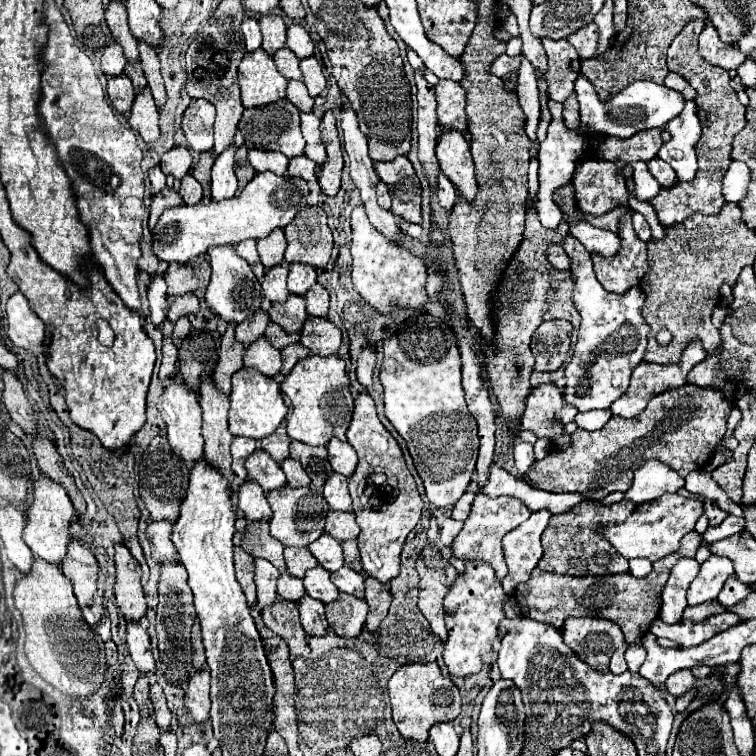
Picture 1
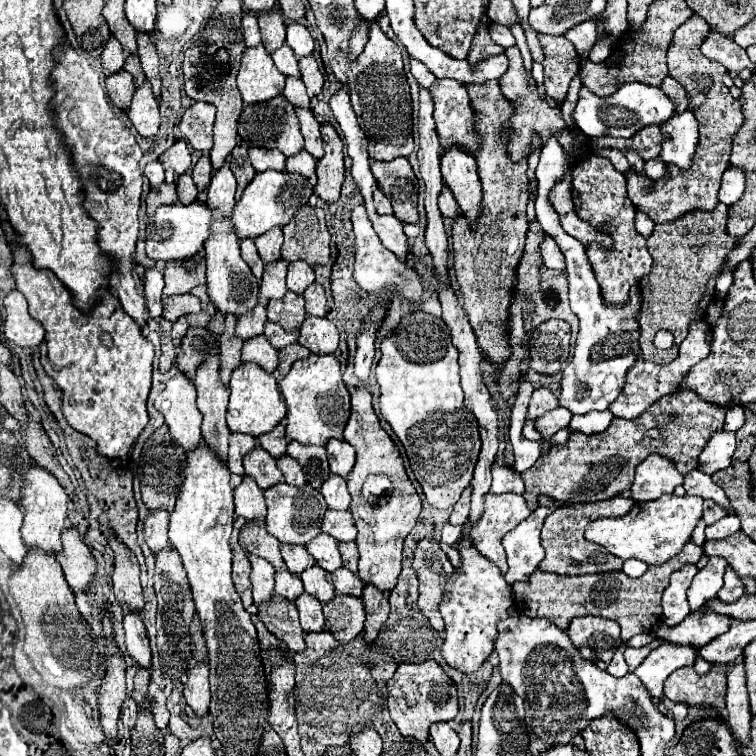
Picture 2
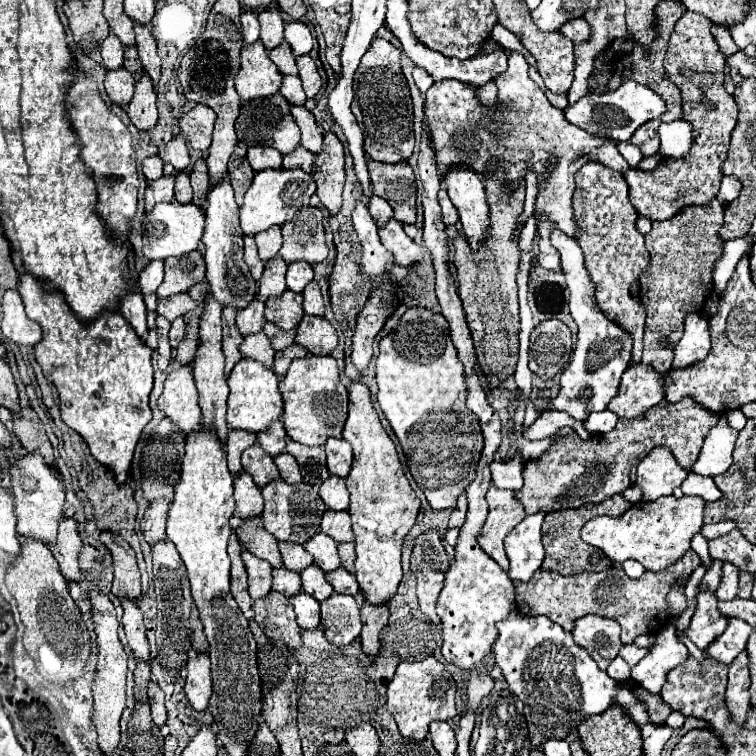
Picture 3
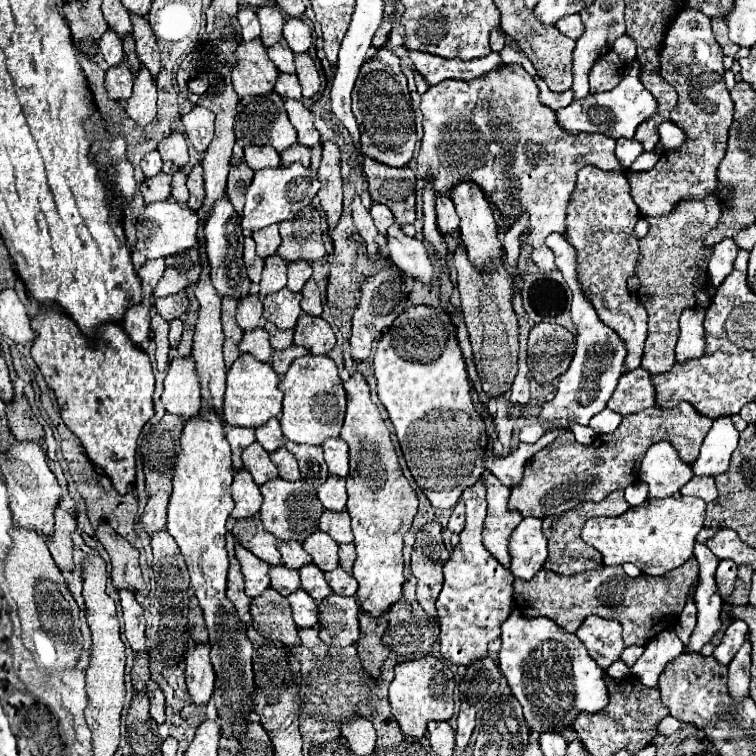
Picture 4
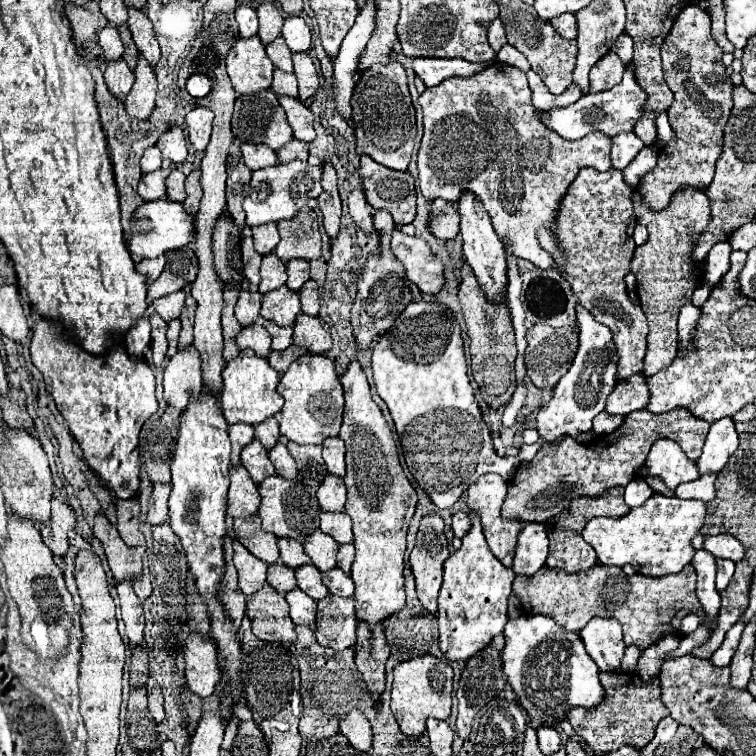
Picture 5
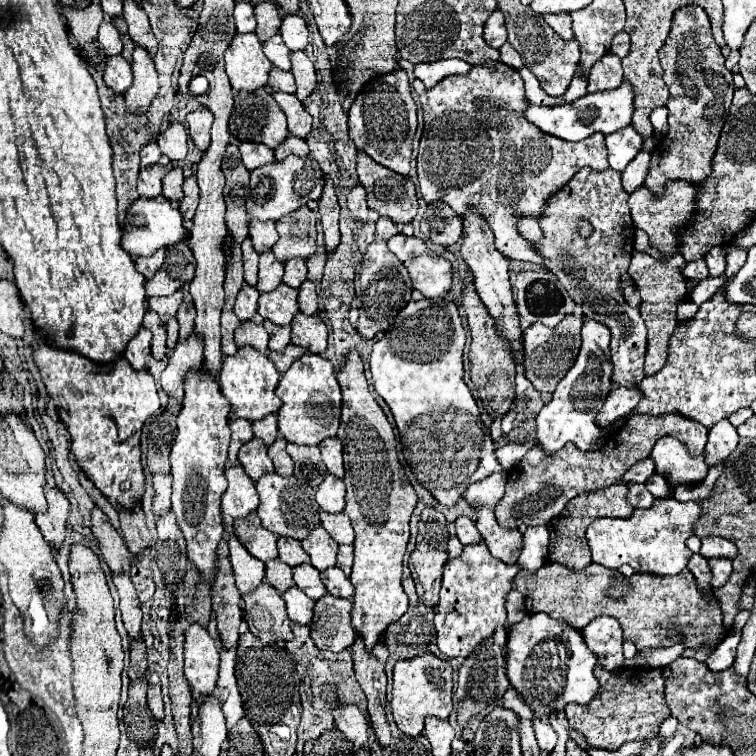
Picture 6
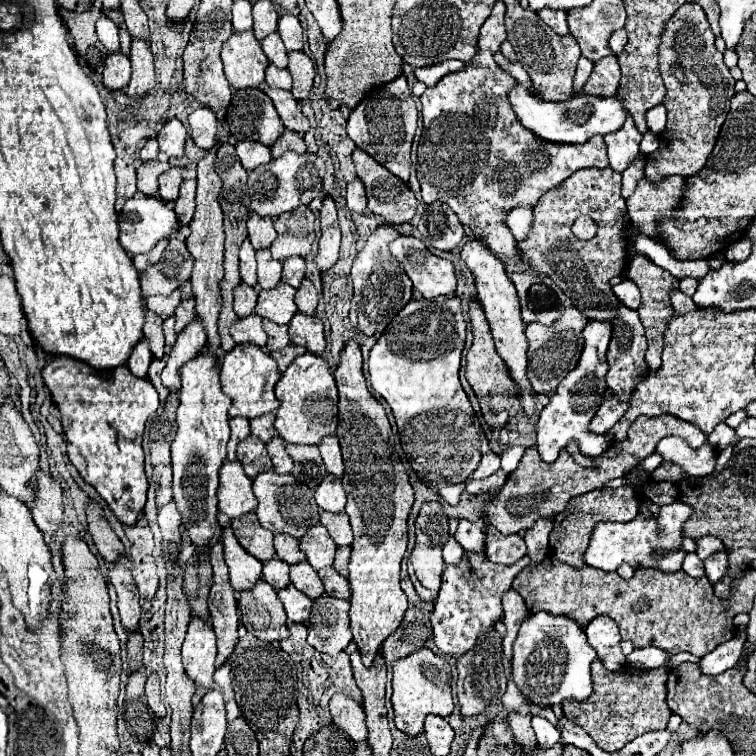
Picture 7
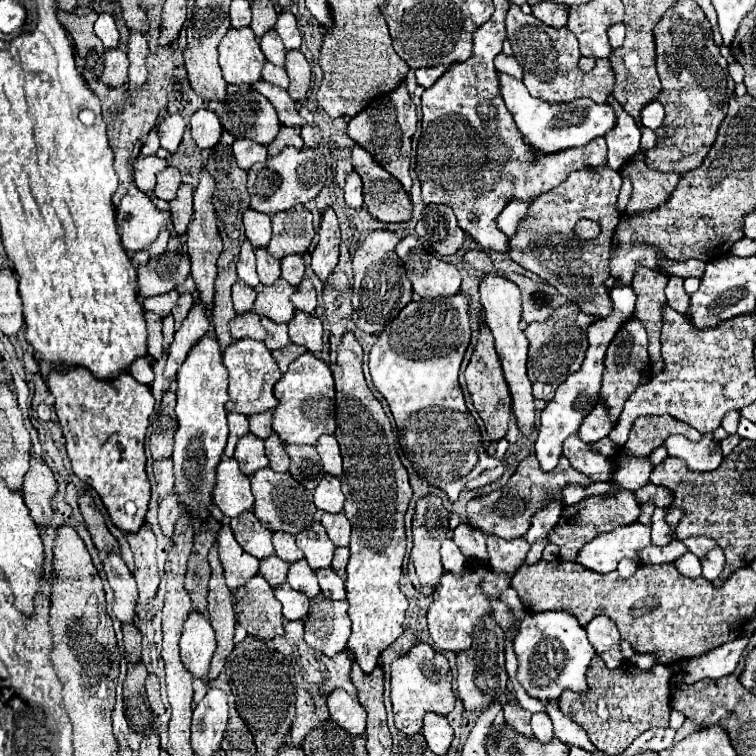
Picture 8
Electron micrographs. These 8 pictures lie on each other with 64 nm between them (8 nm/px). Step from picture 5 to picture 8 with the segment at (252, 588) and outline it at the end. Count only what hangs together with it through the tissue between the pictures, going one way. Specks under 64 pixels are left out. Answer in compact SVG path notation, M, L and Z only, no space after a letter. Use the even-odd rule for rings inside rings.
M224 524L218 532L218 552L226 572L226 584L230 590L244 586L252 576L258 574L260 560L256 560L254 556L248 556L248 552L240 548L228 524Z

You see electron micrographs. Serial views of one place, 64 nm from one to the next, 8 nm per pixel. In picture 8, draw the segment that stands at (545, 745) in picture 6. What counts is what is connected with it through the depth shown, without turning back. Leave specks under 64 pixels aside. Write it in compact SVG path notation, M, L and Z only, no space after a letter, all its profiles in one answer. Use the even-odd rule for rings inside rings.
M534 714L532 716L532 730L534 730L534 736L540 740L540 742L548 742L554 738L554 730L552 730L552 720L548 714Z

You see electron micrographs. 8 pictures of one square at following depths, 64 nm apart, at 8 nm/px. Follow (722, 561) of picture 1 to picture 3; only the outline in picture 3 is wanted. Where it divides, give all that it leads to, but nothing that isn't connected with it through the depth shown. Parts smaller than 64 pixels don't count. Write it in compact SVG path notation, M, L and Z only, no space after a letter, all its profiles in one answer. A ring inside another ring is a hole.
M712 560L712 564L710 564L710 568L706 570L706 574L704 574L704 578L700 580L700 584L698 584L698 588L696 588L696 596L700 594L700 592L716 592L716 588L720 586L720 572L722 572L722 560Z

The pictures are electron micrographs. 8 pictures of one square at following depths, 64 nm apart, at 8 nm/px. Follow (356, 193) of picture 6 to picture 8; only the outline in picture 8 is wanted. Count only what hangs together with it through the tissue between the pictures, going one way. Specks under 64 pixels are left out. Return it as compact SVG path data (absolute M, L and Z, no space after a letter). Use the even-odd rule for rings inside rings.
M350 172L348 178L346 178L346 186L344 186L344 198L346 198L346 204L350 208L356 208L360 210L364 206L364 198L362 198L362 180L356 172Z

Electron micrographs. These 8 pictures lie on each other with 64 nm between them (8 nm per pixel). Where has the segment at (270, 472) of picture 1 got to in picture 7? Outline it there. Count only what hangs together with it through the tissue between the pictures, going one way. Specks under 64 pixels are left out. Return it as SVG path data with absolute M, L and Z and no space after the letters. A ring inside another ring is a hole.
M248 436L244 442L240 442L236 456L250 478L256 478L260 472L272 470L272 460L266 454L266 444L256 436Z

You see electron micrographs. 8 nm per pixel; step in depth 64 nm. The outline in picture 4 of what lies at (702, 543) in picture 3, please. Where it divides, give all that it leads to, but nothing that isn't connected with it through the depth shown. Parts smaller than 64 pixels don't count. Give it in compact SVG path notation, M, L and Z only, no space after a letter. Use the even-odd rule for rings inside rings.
M702 542L694 544L694 556L698 560L700 577L696 594L694 594L698 616L696 616L696 628L686 646L688 652L700 652L702 646L708 644L714 638L714 634L720 632L720 628L722 628L722 620L720 620L722 598L718 594L714 578L714 572L716 572L716 566L720 560Z

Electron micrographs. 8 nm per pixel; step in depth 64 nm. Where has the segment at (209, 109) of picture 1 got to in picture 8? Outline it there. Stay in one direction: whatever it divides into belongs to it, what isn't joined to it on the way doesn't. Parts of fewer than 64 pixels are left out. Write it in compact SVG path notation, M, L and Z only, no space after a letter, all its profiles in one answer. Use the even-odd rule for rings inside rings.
M198 110L190 118L192 138L198 148L214 148L222 134L222 124L212 110Z

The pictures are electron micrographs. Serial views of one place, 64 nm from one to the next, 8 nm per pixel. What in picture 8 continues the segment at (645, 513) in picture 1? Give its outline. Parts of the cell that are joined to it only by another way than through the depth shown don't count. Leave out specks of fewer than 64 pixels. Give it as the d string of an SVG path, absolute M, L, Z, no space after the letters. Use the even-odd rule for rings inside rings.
M668 506L668 508L666 508L666 524L670 526L672 532L676 532L678 522L680 522L682 516L684 516L684 510L682 510L682 508L676 508L676 506ZM632 522L624 526L616 526L612 532L600 532L594 540L590 540L576 556L576 562L594 572L612 572L616 570L622 558L632 558L640 564L638 550L652 546L650 538L652 526Z

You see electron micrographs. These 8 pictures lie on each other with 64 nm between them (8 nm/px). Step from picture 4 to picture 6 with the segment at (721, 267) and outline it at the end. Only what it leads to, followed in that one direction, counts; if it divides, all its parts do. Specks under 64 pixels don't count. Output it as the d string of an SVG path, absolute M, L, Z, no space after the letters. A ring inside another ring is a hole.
M716 246L708 252L708 256L704 257L706 261L709 275L720 276L726 270L726 246Z

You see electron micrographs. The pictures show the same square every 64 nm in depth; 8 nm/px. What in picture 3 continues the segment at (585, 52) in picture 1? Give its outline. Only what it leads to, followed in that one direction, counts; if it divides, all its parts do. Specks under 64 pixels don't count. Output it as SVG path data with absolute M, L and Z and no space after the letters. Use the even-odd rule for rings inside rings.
M578 18L578 20L570 20L568 24L564 24L564 28L560 32L566 38L570 38L574 44L582 44L592 34L592 28L584 18Z

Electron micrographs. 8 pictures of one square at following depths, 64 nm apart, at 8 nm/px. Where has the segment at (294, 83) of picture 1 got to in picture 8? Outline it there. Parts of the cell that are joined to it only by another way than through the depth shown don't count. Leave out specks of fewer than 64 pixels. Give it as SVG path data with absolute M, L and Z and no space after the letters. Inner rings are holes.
M266 62L264 68L262 68L262 78L274 86L280 86L280 88L288 88L290 80L288 80L288 74L284 68L278 68L274 66L272 62Z

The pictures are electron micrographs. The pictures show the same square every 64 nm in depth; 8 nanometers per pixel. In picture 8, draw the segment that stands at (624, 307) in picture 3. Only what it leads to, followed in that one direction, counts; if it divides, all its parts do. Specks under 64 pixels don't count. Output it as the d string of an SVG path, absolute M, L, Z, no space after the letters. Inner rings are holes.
M608 166L576 170L560 186L530 202L526 220L520 224L518 234L510 238L508 254L514 262L556 286L558 292L564 294L570 302L578 304L584 314L598 318L610 316L614 308L604 280L610 276L614 230L622 220L622 214L616 208L620 186L622 176ZM578 218L596 220L602 228L598 238L578 238L572 230ZM632 316L630 320L626 320L620 328L620 332L616 332L612 344L606 350L606 360L604 360L604 378L602 378L602 400L608 406L608 414L616 420L622 412L624 402L630 398L630 394L636 390L638 384L646 382L652 376L652 364L648 360L648 340L646 340L646 330L640 324L640 320L636 320L636 316Z

